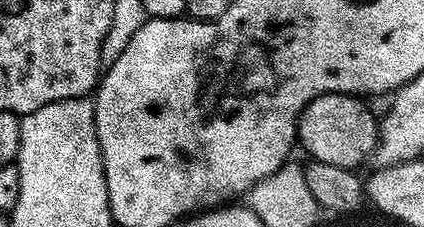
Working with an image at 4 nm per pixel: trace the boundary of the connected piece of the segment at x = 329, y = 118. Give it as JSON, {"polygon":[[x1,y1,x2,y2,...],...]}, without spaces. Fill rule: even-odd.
{"polygon":[[328,92,307,104,298,120,297,139,311,153,313,159,328,162,328,166,357,169,374,155,378,144,379,121,365,108,356,96,343,96,341,92]]}

